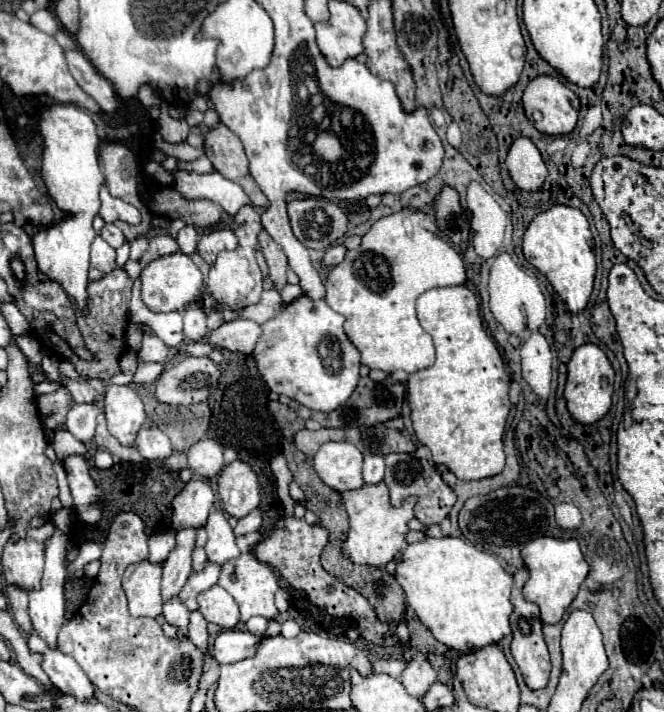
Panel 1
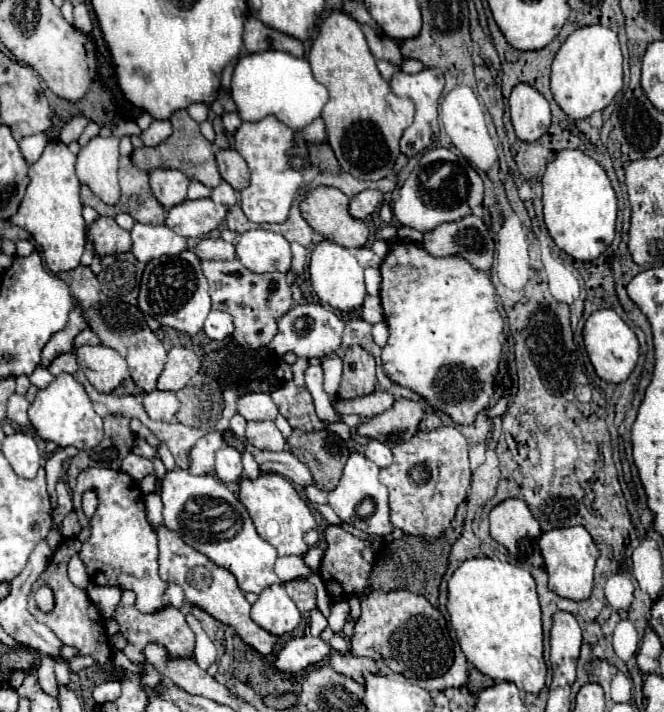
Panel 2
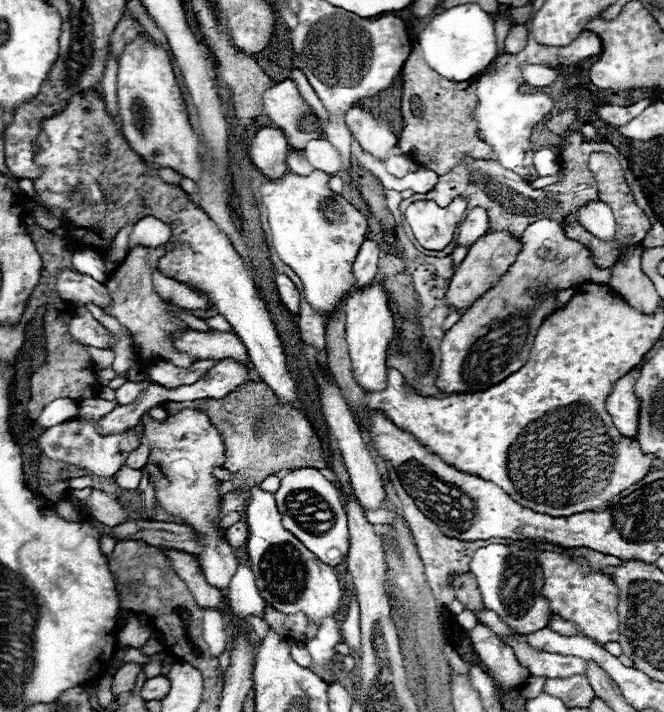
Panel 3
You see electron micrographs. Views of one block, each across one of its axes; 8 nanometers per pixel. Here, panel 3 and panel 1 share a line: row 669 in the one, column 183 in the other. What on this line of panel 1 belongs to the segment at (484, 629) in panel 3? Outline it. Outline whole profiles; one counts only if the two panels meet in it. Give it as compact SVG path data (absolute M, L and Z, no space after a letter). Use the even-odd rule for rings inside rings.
M190 480L182 492L178 492L172 500L172 524L176 530L184 526L204 526L210 508L214 506L214 494L212 488L200 480Z

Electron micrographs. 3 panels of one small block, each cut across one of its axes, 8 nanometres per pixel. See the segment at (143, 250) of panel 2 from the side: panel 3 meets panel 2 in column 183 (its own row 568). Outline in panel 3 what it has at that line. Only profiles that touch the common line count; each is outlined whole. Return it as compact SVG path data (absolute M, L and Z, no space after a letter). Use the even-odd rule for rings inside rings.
M240 564L236 568L236 574L232 576L230 588L226 592L226 600L230 604L230 614L234 616L234 620L242 620L250 614L264 616L266 602L260 596L254 572L248 564Z

